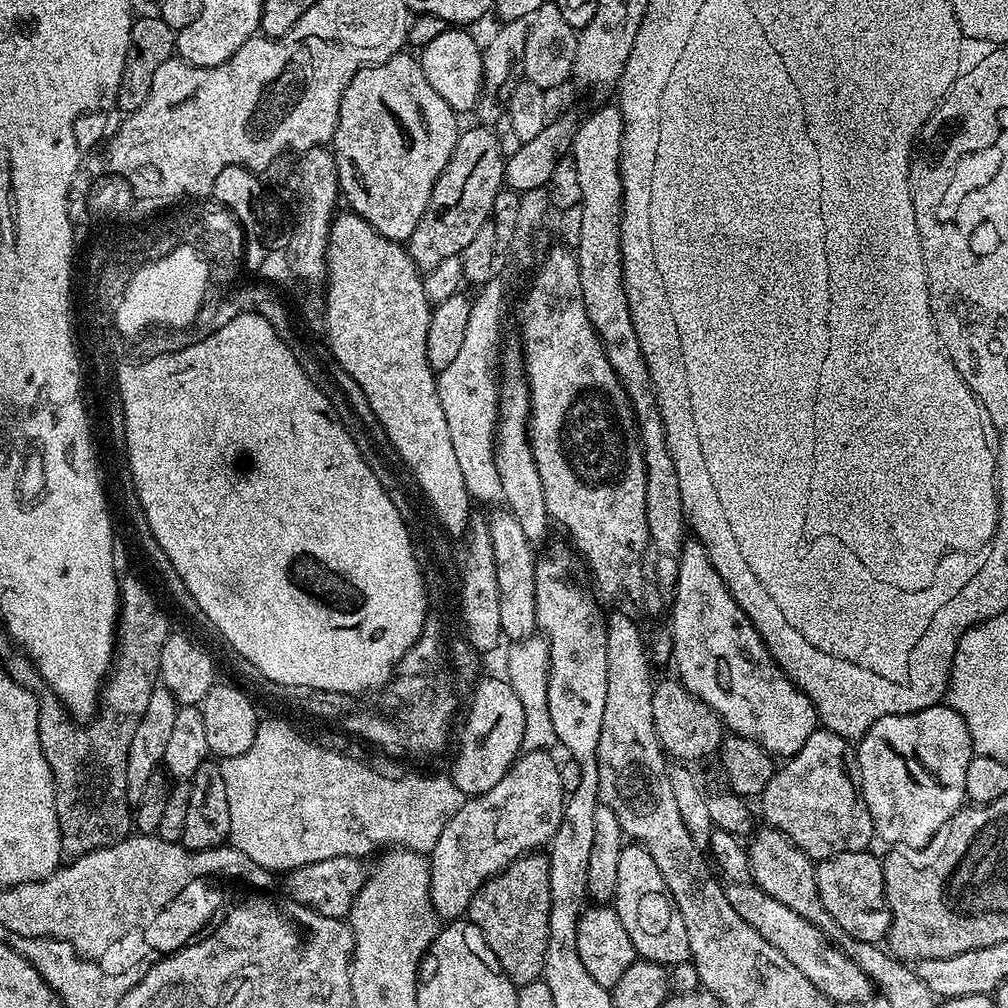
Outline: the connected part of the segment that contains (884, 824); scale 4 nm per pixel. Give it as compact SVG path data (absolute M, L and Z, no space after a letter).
M937 702L930 708L923 708L917 712L910 714L902 714L901 716L887 716L886 718L878 718L878 722L874 722L874 726L870 726L870 730L858 741L860 749L856 752L856 764L860 767L860 776L858 772L858 791L864 801L864 805L868 807L868 813L872 819L872 831L877 837L880 836L888 843L888 846L899 846L901 848L923 848L936 836L951 816L955 816L965 803L966 790L966 770L970 766L970 762L974 757L972 751L972 739L966 730L966 722L953 708L945 706L943 703Z

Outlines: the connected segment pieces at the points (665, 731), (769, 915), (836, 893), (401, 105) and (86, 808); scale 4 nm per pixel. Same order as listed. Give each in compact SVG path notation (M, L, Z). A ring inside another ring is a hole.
M674 678L660 681L653 687L651 716L654 718L655 734L665 755L673 761L692 764L702 756L712 755L721 747L724 740L724 727L719 719L710 712L690 715L693 704L691 696L683 685Z
M729 883L724 893L730 906L734 906L734 914L762 934L762 938L766 938L766 942L770 942L770 946L774 946L774 950L781 952L790 963L798 966L798 970L802 970L802 974L806 974L806 978L810 978L810 982L814 982L814 986L818 986L818 990L822 990L822 994L826 994L833 1005L864 1004L871 998L872 992L874 996L872 979L844 953L843 948L833 944L806 918L770 898L756 883Z
M868 850L843 852L829 860L819 861L816 864L816 885L822 906L848 936L853 936L855 940L863 940L865 944L876 944L883 941L892 929L892 911L888 908L888 900L884 896L884 865L881 857L871 856L870 853Z
M415 55L391 56L381 64L361 68L354 78L344 86L344 97L340 100L340 119L336 121L336 134L330 147L336 153L338 178L343 199L353 213L366 221L378 234L397 242L406 242L418 226L418 218L430 202L434 182L444 173L446 162L456 145L458 127L457 113L436 93L434 86L426 82L426 74L420 69Z
M128 576L119 581L120 586L120 615L118 617L118 647L114 653L114 663L110 669L110 675L107 677L106 683L103 685L100 702L96 709L96 715L87 722L77 722L73 717L69 716L64 704L56 695L52 693L51 688L47 687L44 680L37 674L32 666L32 660L24 655L23 651L15 650L9 654L5 660L2 660L2 667L8 671L10 678L14 678L14 682L18 682L23 688L28 688L31 692L38 694L38 742L42 746L42 754L46 758L46 762L52 771L52 785L56 787L56 817L58 818L58 826L60 827L60 855L69 861L74 861L80 856L85 856L91 852L97 852L103 848L109 848L112 844L116 844L120 840L125 839L133 831L134 816L130 811L130 801L128 799L128 787L126 786L126 758L130 754L130 742L134 742L134 730L138 730L138 722L142 722L142 714L146 714L146 705L150 703L150 694L154 694L154 690L158 686L160 679L160 663L162 662L162 646L166 646L166 638L170 635L170 627L168 628L168 616L160 609L158 601L152 597L152 592L140 580Z

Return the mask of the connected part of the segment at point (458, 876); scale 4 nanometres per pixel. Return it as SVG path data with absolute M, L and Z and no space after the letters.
M528 752L516 757L508 773L490 790L480 796L465 799L464 805L446 822L446 830L442 830L442 838L438 838L430 853L430 871L432 878L430 888L432 908L437 917L451 922L463 917L468 911L470 902L480 887L493 876L505 872L520 856L535 853L543 846L551 845L562 822L562 814L566 803L563 788L561 765L548 752Z

